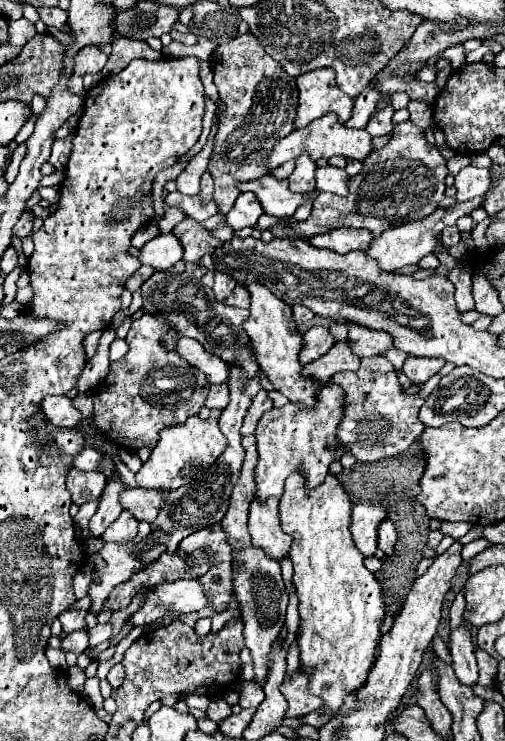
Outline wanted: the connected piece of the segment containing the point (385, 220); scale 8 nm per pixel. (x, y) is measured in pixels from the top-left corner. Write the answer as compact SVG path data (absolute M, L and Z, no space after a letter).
M408 120L394 128L392 138L384 148L372 152L372 156L364 160L364 168L350 178L348 196L340 198L336 194L324 192L314 200L312 214L306 222L294 222L292 218L286 222L290 222L296 236L314 236L340 226L368 228L374 236L380 236L386 228L430 216L444 198L446 176L446 160L438 148L428 144L422 128Z

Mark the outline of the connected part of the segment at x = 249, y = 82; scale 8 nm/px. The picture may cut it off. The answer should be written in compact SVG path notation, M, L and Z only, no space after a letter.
M242 34L228 44L220 44L210 58L210 66L220 100L226 102L226 112L218 122L214 156L208 170L212 170L216 186L214 202L220 206L220 214L228 214L240 194L236 182L264 176L274 144L294 130L298 88L296 80L282 72L282 66L264 52L252 34Z

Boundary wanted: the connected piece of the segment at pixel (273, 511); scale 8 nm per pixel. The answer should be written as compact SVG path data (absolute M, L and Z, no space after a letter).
M278 498L266 500L264 504L250 504L248 532L252 536L252 546L262 548L272 560L282 560L290 554L292 536L282 530L278 514Z

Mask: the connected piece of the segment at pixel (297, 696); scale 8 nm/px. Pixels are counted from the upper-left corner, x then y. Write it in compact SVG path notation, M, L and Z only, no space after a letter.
M296 670L296 674L292 676L292 680L284 686L282 684L282 694L288 702L288 710L286 710L286 718L296 718L296 716L304 716L308 712L314 712L316 708L320 708L320 700L316 700L316 696L308 694L306 690L306 672L304 670Z

